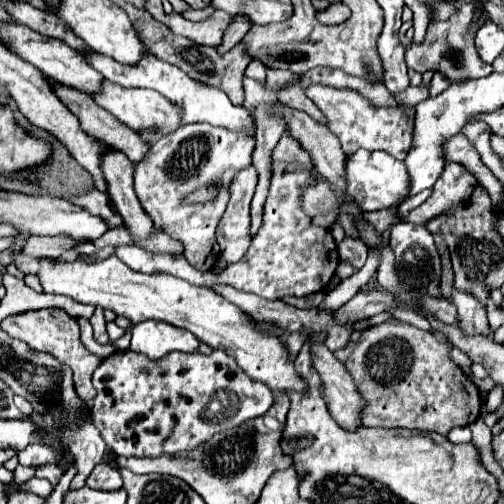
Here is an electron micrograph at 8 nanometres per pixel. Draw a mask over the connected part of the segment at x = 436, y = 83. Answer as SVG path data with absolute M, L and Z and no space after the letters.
M436 72L434 74L434 78L432 78L432 82L430 82L430 88L428 88L428 92L430 92L430 96L438 96L442 90L446 90L450 86L450 82L448 82L448 78L444 78L440 72Z

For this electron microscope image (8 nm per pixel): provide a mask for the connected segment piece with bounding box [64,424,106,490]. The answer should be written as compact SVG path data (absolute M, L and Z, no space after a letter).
M90 424L82 426L82 430L74 434L74 438L66 438L64 444L70 446L70 452L76 458L76 468L78 468L78 476L72 480L70 490L78 490L86 486L86 478L90 476L94 466L102 462L102 456L106 452L106 442L102 440L94 424Z

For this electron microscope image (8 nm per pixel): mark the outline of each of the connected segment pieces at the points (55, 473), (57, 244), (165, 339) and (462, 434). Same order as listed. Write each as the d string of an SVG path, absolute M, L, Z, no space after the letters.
M48 464L48 466L42 466L42 468L36 468L36 476L38 476L38 478L46 478L46 480L50 480L52 484L58 484L58 480L60 480L60 470L58 470L58 466Z
M30 236L24 254L38 256L38 258L58 258L62 252L74 248L80 242L66 242L66 238L38 238Z
M140 322L138 326L132 324L130 350L144 354L152 360L162 360L170 352L196 352L198 346L200 346L200 342L198 342L198 338L194 338L194 334L190 334L188 330L178 330L176 326L166 326L164 322Z
M468 426L452 428L452 430L448 432L448 438L450 438L452 442L470 442L470 440L472 440L472 432L470 432Z

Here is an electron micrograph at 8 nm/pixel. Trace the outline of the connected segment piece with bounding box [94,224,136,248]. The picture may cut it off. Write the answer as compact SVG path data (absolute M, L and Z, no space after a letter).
M124 224L108 230L103 236L94 242L96 248L104 248L111 246L112 248L118 248L118 246L126 246L126 244L136 244L129 235Z

